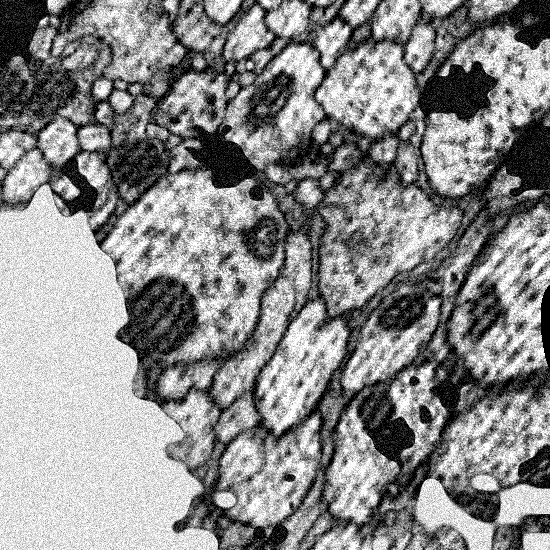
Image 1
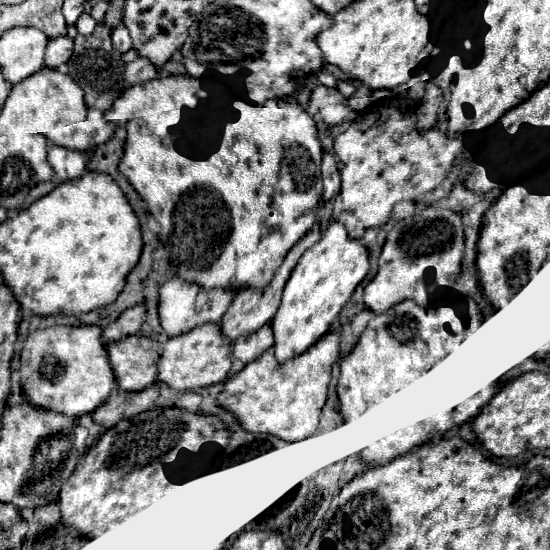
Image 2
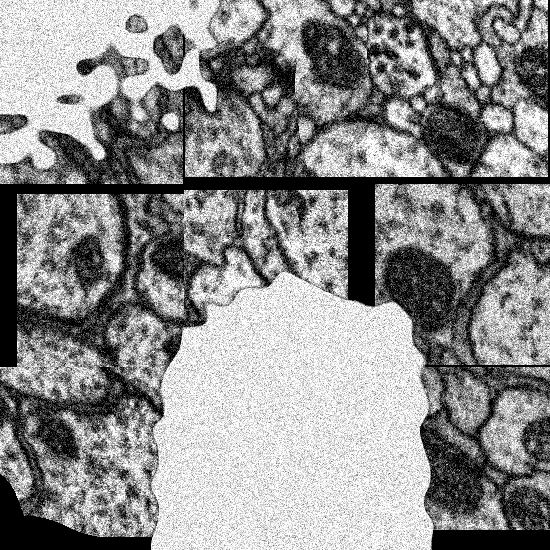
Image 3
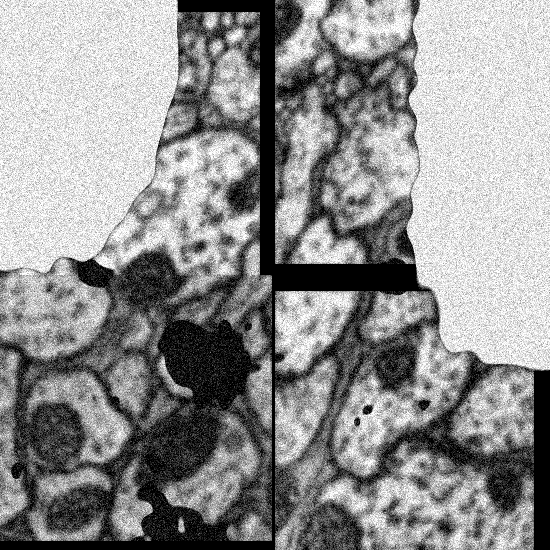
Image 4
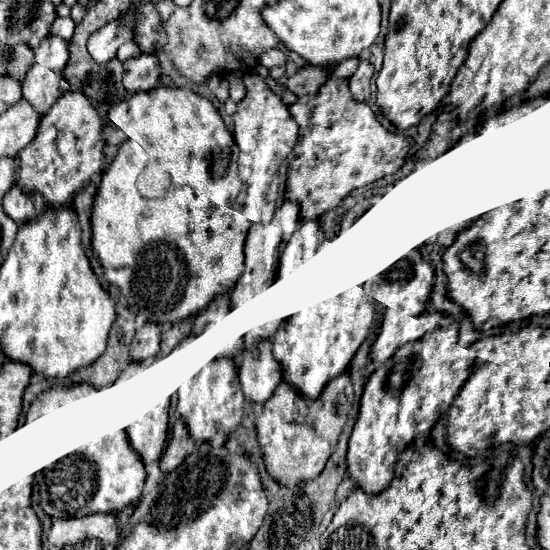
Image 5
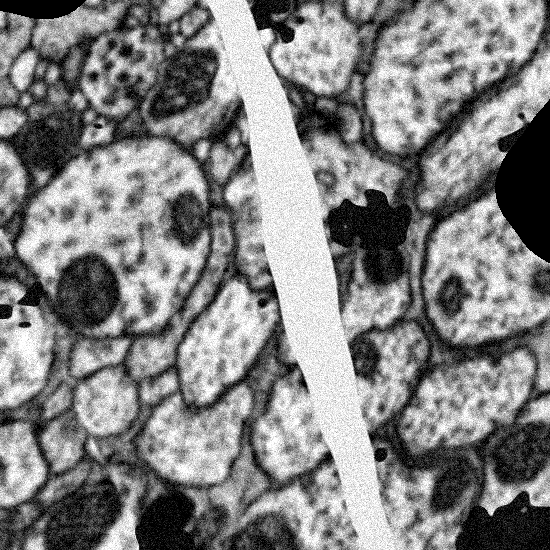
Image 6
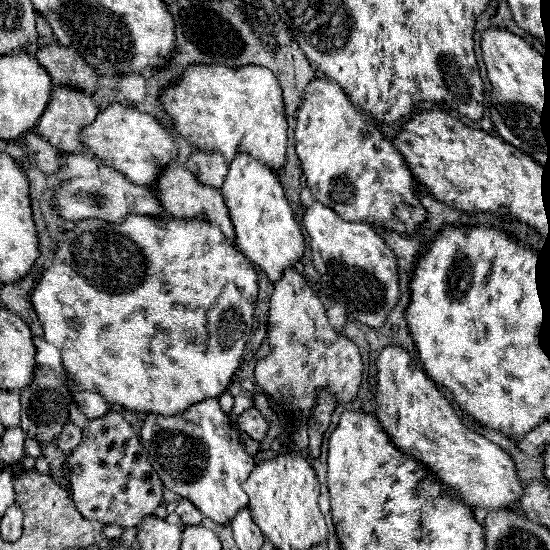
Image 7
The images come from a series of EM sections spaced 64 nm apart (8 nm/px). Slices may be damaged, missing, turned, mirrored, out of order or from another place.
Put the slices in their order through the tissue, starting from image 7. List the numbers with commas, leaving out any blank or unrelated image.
7, 2, 6, 3, 1, 4, 5

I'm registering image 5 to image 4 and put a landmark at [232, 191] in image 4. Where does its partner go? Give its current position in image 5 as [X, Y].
[204, 162]

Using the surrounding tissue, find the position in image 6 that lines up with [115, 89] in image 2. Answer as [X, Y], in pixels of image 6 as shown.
[56, 160]

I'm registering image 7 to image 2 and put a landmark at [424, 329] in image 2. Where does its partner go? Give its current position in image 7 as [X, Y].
[365, 199]

